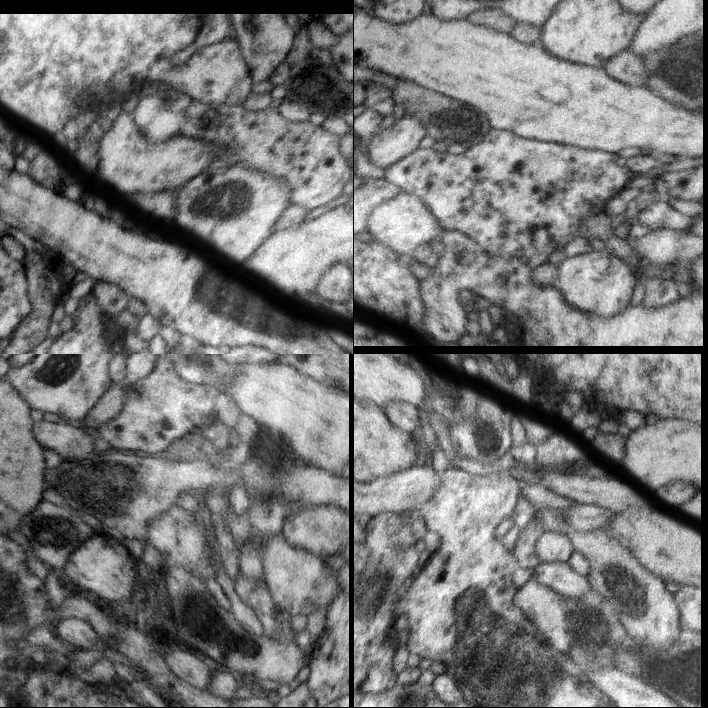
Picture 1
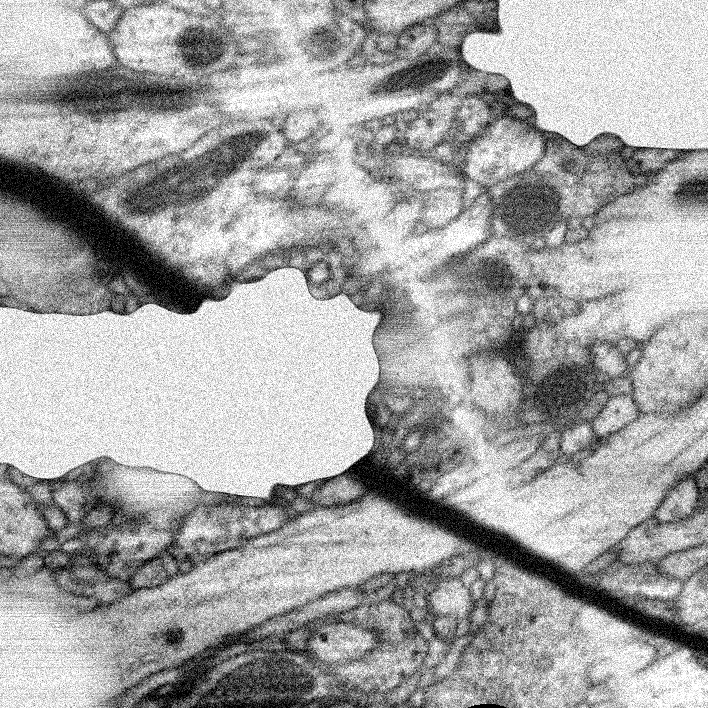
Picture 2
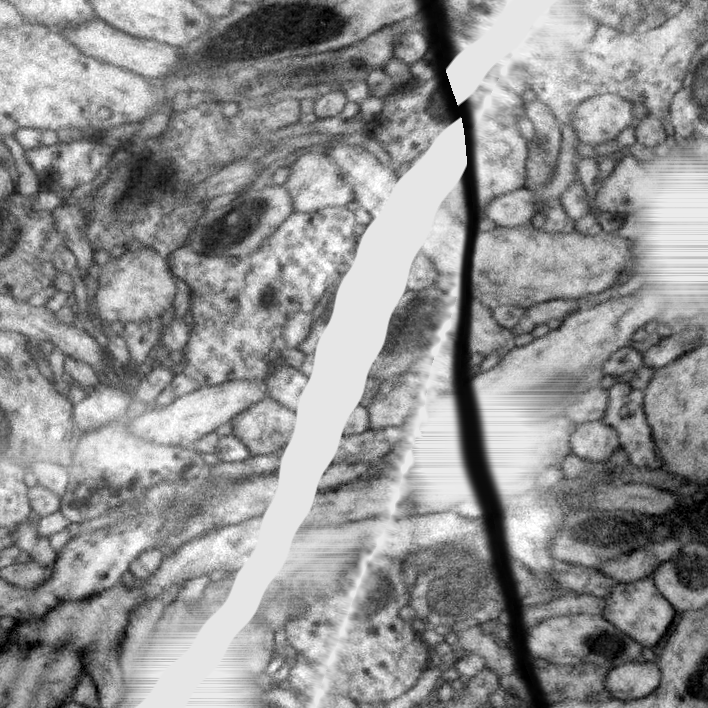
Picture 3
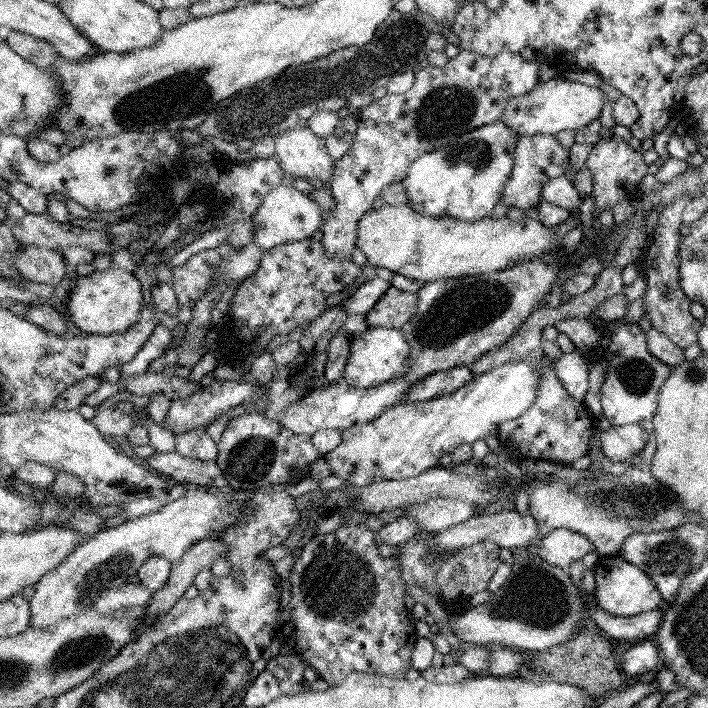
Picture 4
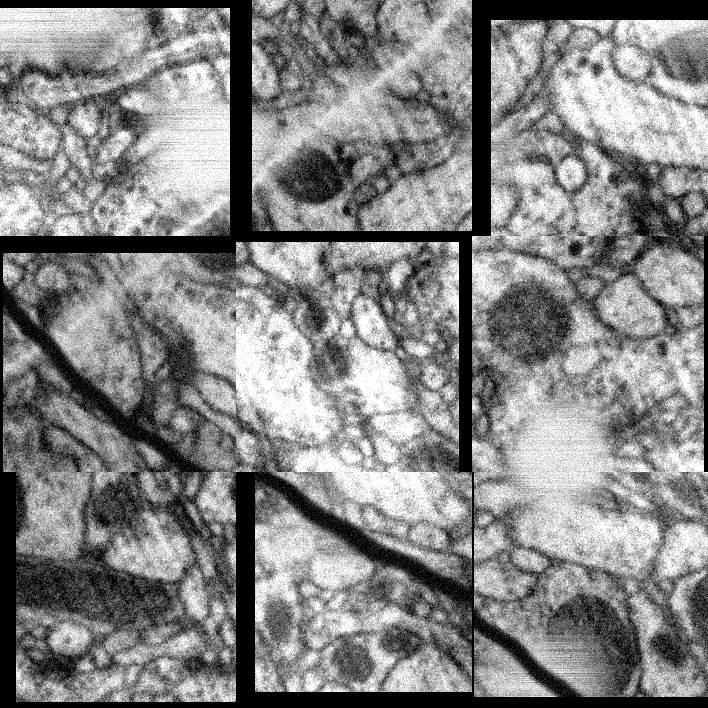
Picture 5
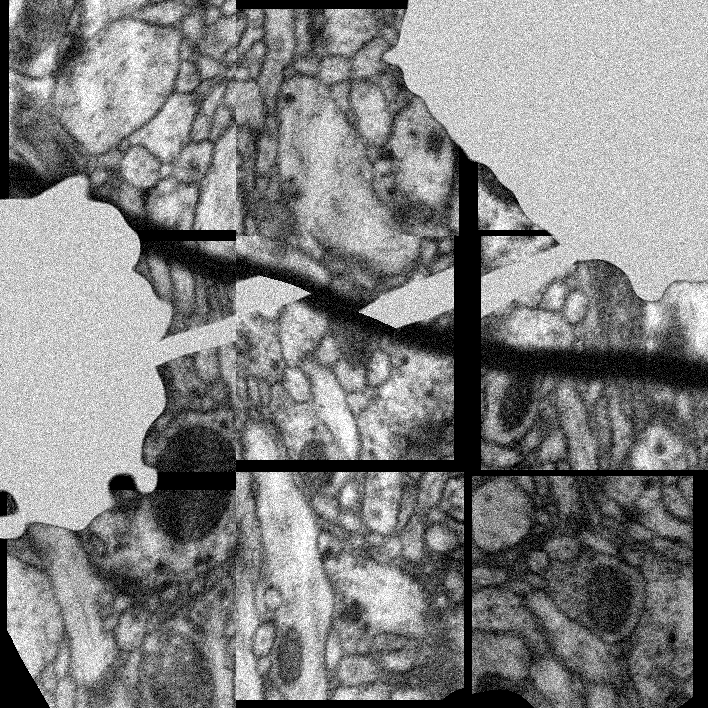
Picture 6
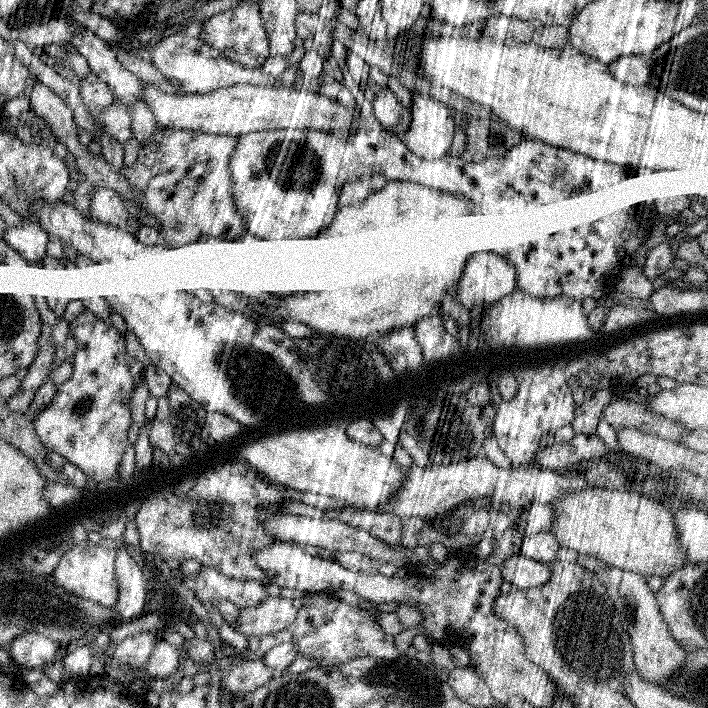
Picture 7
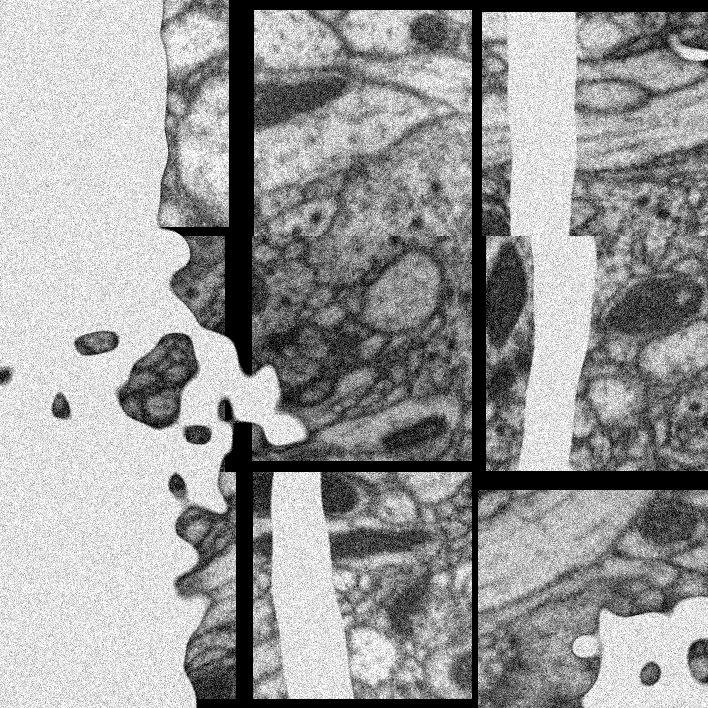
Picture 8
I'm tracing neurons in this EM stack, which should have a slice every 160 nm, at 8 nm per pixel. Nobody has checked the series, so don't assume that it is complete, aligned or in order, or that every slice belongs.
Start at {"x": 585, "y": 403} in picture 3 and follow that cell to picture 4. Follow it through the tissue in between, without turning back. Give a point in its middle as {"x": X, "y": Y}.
{"x": 571, "y": 368}

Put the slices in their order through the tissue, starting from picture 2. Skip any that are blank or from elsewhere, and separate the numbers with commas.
2, 8, 3, 6, 4, 1, 7, 5

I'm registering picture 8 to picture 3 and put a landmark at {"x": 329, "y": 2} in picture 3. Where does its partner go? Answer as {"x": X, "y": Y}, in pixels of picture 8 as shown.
{"x": 341, "y": 478}

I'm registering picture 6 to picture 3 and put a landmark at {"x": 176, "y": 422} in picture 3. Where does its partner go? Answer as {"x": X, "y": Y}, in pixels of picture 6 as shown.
{"x": 368, "y": 521}

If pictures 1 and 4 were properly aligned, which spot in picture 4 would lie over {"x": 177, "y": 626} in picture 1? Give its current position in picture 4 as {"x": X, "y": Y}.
{"x": 549, "y": 619}

